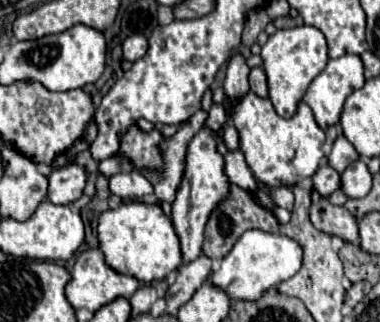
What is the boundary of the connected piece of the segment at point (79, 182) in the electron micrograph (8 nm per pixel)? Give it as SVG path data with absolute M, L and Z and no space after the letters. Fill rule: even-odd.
M69 164L57 168L49 174L49 192L47 198L53 204L67 204L75 202L87 184L87 172L79 164Z

